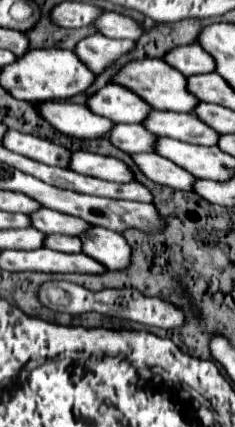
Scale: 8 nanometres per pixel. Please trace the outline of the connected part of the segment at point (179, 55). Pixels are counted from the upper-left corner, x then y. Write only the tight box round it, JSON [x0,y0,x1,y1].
[164,43,216,77]

